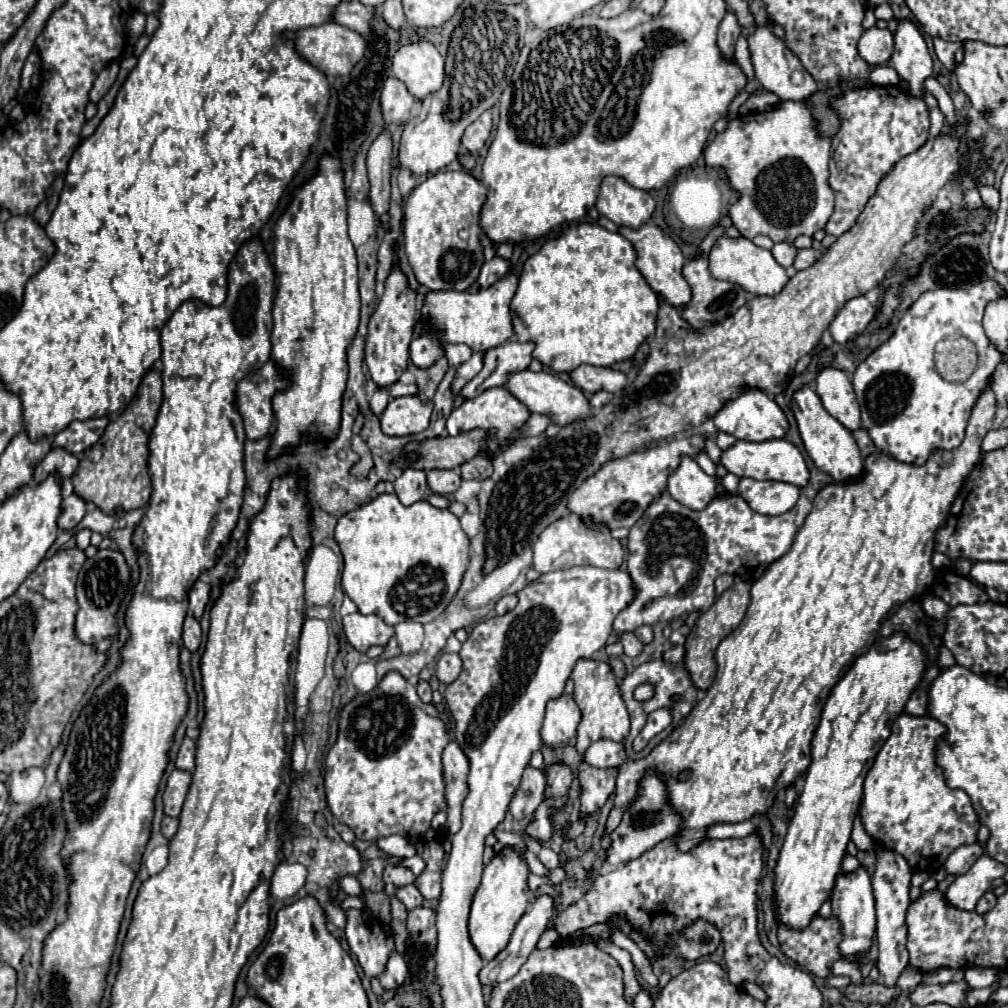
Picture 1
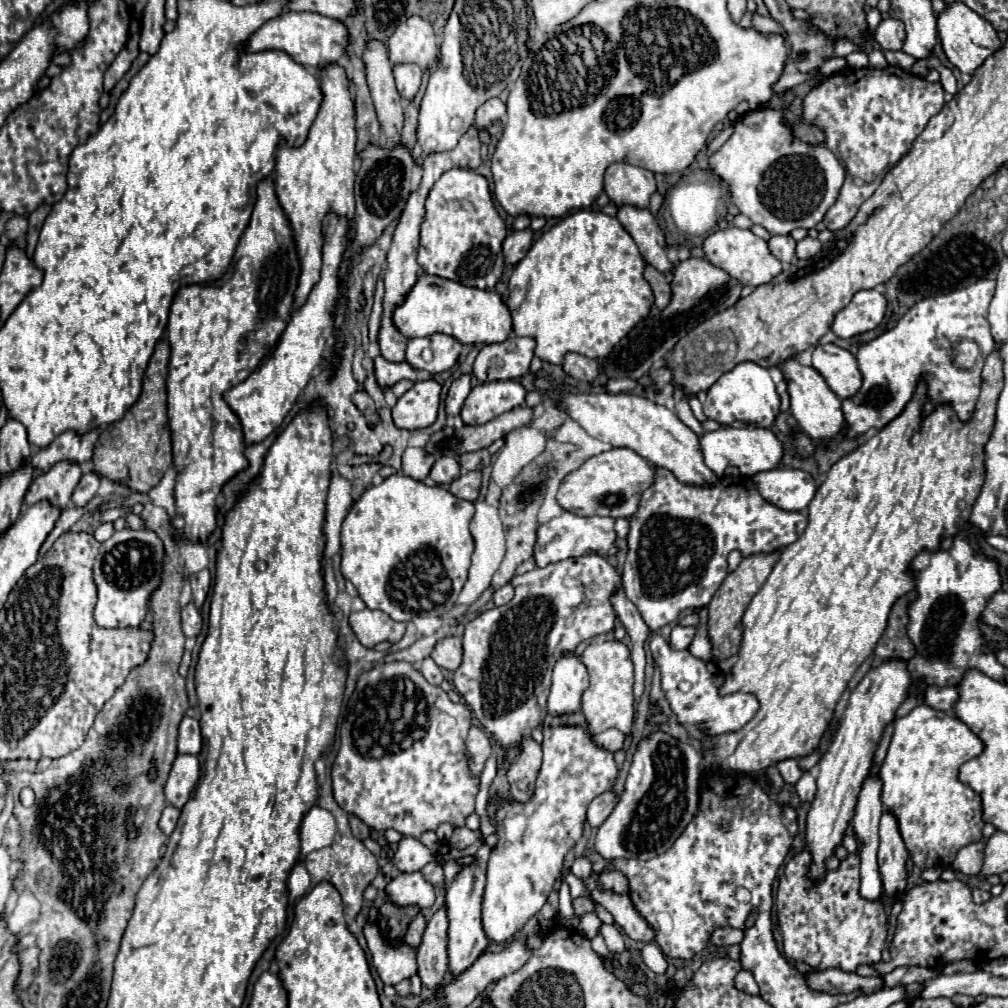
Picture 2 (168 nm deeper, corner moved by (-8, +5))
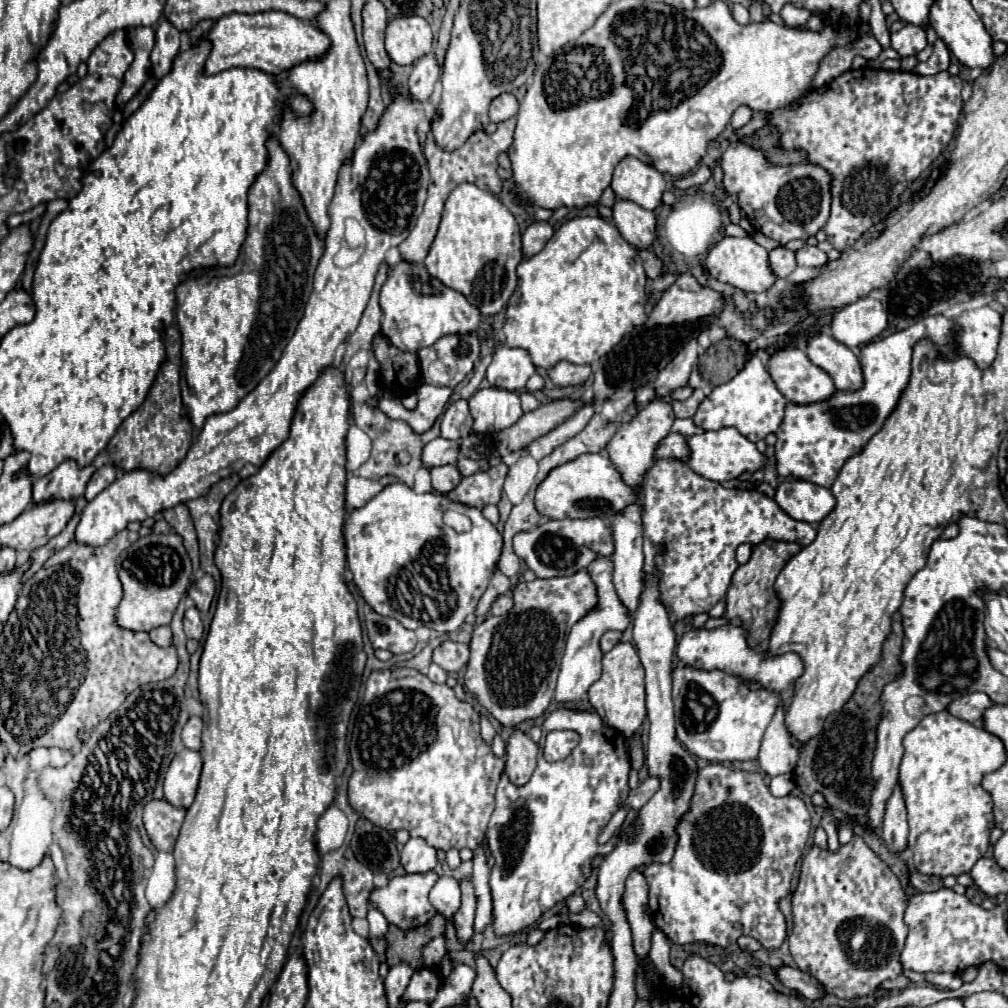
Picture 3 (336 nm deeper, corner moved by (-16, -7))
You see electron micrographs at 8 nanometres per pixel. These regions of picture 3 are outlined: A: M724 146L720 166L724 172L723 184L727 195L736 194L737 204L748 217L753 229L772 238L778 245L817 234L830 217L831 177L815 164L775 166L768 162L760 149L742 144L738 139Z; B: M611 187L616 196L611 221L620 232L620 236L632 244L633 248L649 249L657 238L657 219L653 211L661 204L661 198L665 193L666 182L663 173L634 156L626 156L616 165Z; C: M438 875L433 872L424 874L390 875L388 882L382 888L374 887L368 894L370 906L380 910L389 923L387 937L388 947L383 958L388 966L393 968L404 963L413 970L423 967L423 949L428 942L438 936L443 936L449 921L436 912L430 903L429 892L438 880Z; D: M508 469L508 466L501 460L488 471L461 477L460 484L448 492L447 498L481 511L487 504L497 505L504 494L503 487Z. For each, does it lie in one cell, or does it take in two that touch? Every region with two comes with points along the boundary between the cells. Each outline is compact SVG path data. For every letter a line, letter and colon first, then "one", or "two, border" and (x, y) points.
A: one
B: two, border (616, 197), (630, 199), (652, 211)
C: two, border (436, 912), (425, 924), (417, 927), (401, 929), (396, 925), (389, 925)
D: one

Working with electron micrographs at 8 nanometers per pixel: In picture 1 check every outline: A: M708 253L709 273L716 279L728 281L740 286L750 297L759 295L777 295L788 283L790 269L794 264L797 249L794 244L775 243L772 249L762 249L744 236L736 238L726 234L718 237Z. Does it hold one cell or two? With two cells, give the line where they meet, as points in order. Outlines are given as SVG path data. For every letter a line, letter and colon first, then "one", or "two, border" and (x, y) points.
A: two, border (770, 250), (773, 258), (788, 271)

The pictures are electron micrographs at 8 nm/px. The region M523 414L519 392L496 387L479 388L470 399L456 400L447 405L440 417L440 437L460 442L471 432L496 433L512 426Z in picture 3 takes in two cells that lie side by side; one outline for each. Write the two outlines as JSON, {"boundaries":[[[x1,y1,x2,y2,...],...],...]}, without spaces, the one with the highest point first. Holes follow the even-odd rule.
{"boundaries":[[[479,388,467,399,473,418,473,431,479,434,496,433,517,422,523,414,519,392,503,388]],[[460,399,447,405,440,417,440,437,461,441,473,431,473,418,467,399]]]}

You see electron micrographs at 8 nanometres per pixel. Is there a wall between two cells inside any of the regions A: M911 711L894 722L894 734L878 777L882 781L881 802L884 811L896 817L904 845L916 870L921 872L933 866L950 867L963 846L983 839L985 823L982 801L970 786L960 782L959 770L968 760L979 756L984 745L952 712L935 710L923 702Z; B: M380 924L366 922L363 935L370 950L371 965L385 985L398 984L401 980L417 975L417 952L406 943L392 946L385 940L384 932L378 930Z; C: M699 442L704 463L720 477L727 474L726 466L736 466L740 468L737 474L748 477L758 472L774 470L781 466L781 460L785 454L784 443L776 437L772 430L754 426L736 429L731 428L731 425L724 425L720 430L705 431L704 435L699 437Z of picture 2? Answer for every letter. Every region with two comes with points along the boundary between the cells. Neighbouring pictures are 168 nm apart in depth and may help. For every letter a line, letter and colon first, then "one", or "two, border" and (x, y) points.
A: one
B: one
C: one

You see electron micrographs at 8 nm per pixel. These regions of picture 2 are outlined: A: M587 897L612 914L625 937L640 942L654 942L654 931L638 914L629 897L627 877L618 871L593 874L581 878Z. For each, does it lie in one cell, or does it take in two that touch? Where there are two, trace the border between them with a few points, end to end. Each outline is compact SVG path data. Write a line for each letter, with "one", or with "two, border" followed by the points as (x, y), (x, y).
A: two, border (598, 875), (600, 885), (606, 890), (613, 890), (618, 894), (628, 895)

